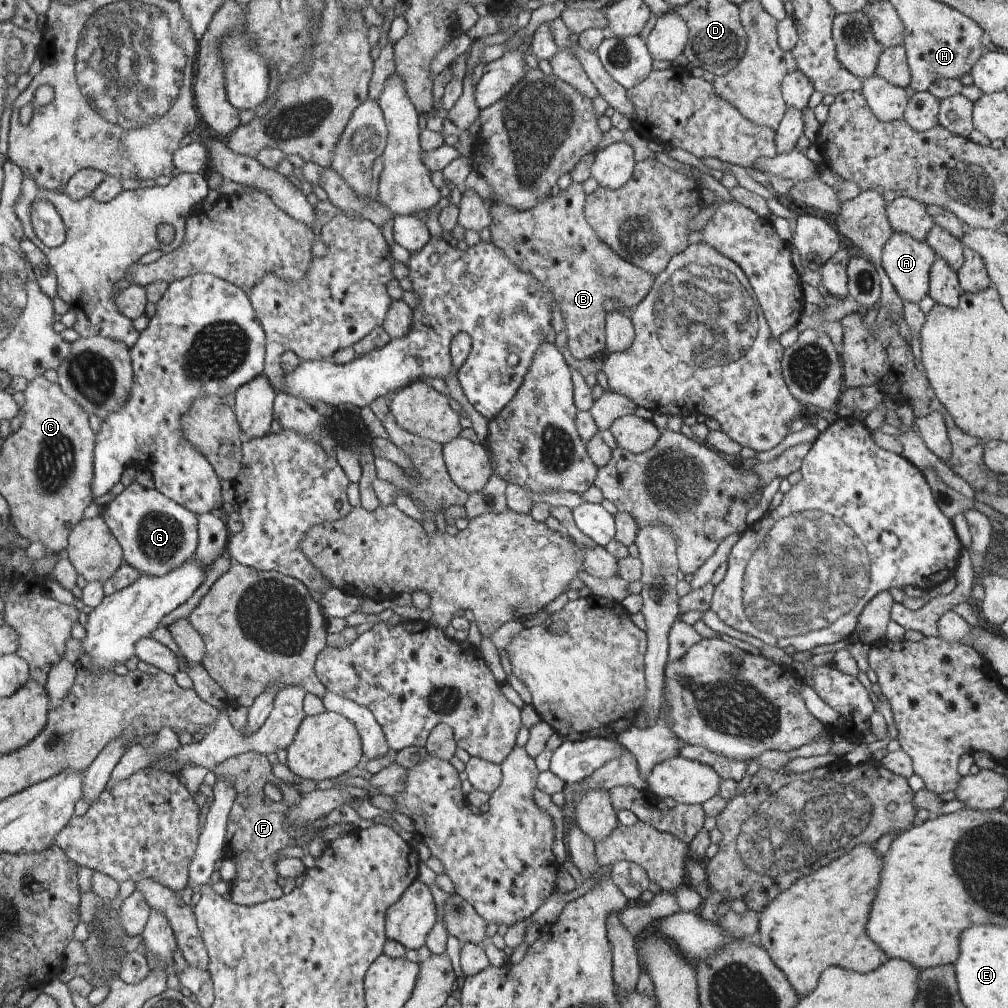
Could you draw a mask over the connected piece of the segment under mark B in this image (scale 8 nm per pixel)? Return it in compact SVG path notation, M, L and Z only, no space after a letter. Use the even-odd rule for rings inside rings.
M576 181L554 196L548 196L536 207L524 211L493 201L493 223L489 226L492 242L502 248L518 268L548 284L554 290L554 296L558 296L558 306L568 334L567 348L576 361L592 356L598 358L598 354L604 352L604 322L608 318L604 302L608 302L608 298L616 298L620 309L635 307L656 282L652 273L619 257L610 245L601 240L586 220L586 202L588 194L584 185Z

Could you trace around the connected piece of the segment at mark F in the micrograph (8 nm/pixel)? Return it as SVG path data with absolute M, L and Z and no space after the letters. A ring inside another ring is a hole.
M254 751L231 756L226 762L218 764L213 772L217 778L220 776L228 778L238 788L236 800L228 815L226 841L223 848L223 857L236 862L236 876L229 882L231 901L234 904L252 906L280 898L283 893L282 887L277 882L280 875L277 872L277 864L281 862L278 859L279 852L288 846L299 846L299 841L305 836L307 838L310 836L311 825L296 826L290 824L289 820L290 808L302 802L300 789L274 777L268 755ZM268 782L278 783L282 800L272 801L264 793L263 788Z

